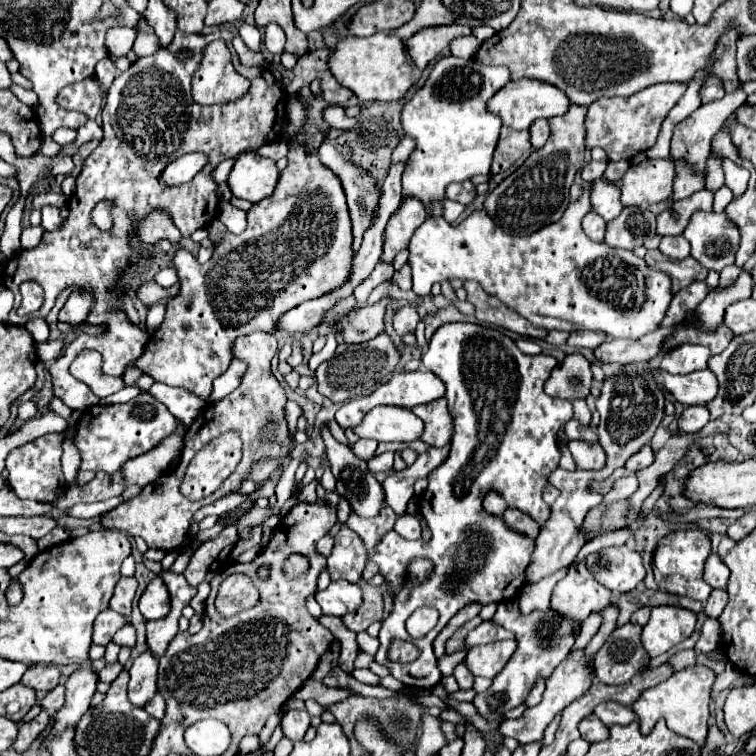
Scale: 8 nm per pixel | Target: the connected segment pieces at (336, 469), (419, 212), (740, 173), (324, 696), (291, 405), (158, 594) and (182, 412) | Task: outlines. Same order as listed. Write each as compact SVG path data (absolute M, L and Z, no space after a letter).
M323 427L321 435L327 445L329 467L337 481L337 493L351 503L351 509L357 515L377 515L385 493L383 487L375 481L373 473L369 473L367 463L357 459L349 447L337 443L327 427Z
M405 197L399 209L391 215L385 229L383 261L393 261L401 249L409 247L415 229L425 221L425 207L415 197Z
M723 159L723 171L725 171L725 181L731 191L737 191L739 195L745 191L747 181L749 181L749 171L745 167L733 165L729 159Z
M309 678L293 696L303 701L314 699L323 707L329 708L331 704L340 702L352 694L346 689L330 688Z
M287 401L287 405L285 405L287 409L287 413L285 413L285 417L289 419L289 427L291 427L291 431L295 433L295 427L297 427L297 419L303 415L303 409L295 403L295 401Z
M155 577L139 599L139 611L143 613L143 617L147 621L155 621L155 619L165 617L169 613L169 607L171 607L169 591L167 591L163 579Z
M155 383L149 389L151 395L155 395L155 399L159 399L161 403L165 403L169 407L169 411L173 411L173 415L189 427L189 423L193 423L197 419L197 415L203 411L203 407L207 405L205 401L201 401L201 397L193 397L191 391L181 389L181 387L169 387L163 383Z

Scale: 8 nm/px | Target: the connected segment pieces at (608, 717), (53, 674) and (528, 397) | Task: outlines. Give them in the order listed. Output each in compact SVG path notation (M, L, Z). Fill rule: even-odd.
M605 701L601 705L595 707L595 715L607 725L627 725L631 721L635 721L635 713L631 707L625 707L621 703L615 701Z
M33 665L25 671L21 683L35 691L51 691L59 683L59 669L49 665Z
M445 323L441 325L423 357L423 367L433 371L447 387L447 401L449 401L449 413L455 419L455 433L451 441L451 451L445 463L441 463L437 469L433 469L427 477L429 487L421 495L421 515L427 519L427 525L433 533L431 541L421 545L421 541L405 541L399 537L395 531L389 531L385 539L377 545L377 555L373 557L373 563L379 567L379 571L385 575L385 581L393 587L399 589L395 593L395 607L391 615L383 621L379 641L381 647L375 655L375 661L389 667L391 675L403 681L407 687L435 687L441 679L441 671L437 667L437 657L433 655L433 641L437 633L447 625L447 621L465 605L469 603L493 603L493 601L505 601L513 599L519 595L525 583L525 567L531 561L531 553L535 547L533 539L525 539L517 533L511 533L501 517L491 517L483 511L483 497L489 491L497 491L505 501L507 507L515 507L521 513L529 513L529 517L537 519L537 523L542 527L549 521L551 511L549 505L543 501L543 487L549 485L549 475L557 469L559 465L559 443L557 443L557 433L561 425L571 419L571 403L565 399L555 399L545 395L543 387L545 381L549 379L551 371L557 367L557 359L551 355L525 355L517 349L515 341L501 333L499 329L485 327L479 323ZM415 557L427 557L435 563L435 571L429 581L413 587L413 589L401 589L405 581L405 571L411 559ZM417 607L433 607L439 609L439 621L437 625L421 639L411 641L411 637L405 631L405 621L407 617L417 609ZM391 641L411 641L417 643L419 657L411 663L397 663L387 657L387 651L391 647Z

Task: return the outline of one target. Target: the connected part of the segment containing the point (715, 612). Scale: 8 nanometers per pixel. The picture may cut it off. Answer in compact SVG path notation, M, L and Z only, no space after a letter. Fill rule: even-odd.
M713 589L707 605L705 605L705 615L707 617L719 617L727 605L729 597L727 597L727 591L725 589Z

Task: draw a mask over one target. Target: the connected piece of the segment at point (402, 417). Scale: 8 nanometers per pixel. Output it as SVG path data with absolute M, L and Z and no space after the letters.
M375 407L371 409L363 423L353 431L359 437L375 441L417 441L421 439L425 423L411 411L403 407Z

